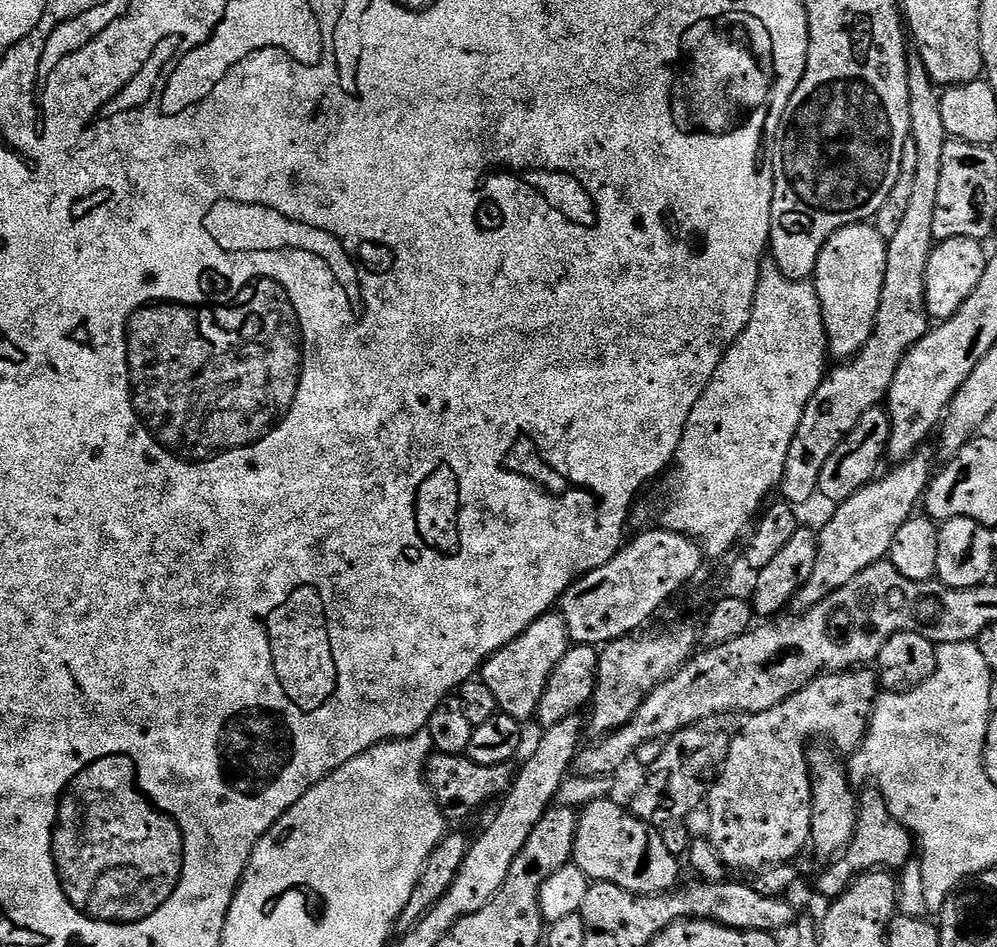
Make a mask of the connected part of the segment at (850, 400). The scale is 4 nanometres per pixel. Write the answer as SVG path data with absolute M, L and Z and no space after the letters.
M912 50L908 54L908 89L910 90L910 139L918 146L918 167L914 174L914 187L910 202L906 209L904 221L900 228L886 243L886 274L882 282L882 298L878 302L878 314L874 322L874 330L870 338L856 352L856 355L845 359L825 375L824 380L814 390L814 398L806 402L806 410L802 414L802 422L798 422L798 430L794 434L794 442L790 442L790 450L786 453L786 466L782 470L782 478L778 485L783 499L793 506L808 504L820 491L818 478L822 478L822 466L838 450L838 442L858 426L862 414L871 408L879 408L887 401L890 382L894 382L894 374L898 374L898 366L902 358L928 333L930 317L926 306L926 262L934 247L934 206L938 206L938 186L942 183L942 150L946 150L949 134L942 122L942 106L940 105L941 89L932 81L919 52Z

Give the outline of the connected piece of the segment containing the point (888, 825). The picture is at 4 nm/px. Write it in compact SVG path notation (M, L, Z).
M868 786L858 796L856 832L852 836L852 841L848 843L842 855L833 859L829 863L833 864L817 878L816 888L822 895L828 896L827 898L835 898L841 896L856 881L856 877L877 870L899 870L903 868L905 862L913 859L913 856L914 837L912 833L888 813L882 793L875 786Z

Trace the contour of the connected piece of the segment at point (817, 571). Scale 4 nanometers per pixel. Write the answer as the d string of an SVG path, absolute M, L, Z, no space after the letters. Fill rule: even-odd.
M925 446L915 456L899 461L888 473L885 471L835 509L836 513L825 522L824 529L819 529L818 562L814 562L814 571L807 582L794 594L790 605L793 613L799 614L818 606L822 598L830 598L834 590L842 590L842 586L846 586L846 582L854 582L862 570L881 563L888 556L894 534L898 534L898 530L902 530L902 526L914 515L928 491L928 483L934 475L934 452L930 449Z

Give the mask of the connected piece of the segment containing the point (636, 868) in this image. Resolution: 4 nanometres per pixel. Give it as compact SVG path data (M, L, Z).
M615 799L595 800L587 804L579 813L576 822L576 837L572 860L584 871L589 881L601 884L613 884L622 890L630 890L638 894L652 896L656 892L670 892L681 883L681 861L670 850L666 850L661 829L642 822L627 807L615 804Z

